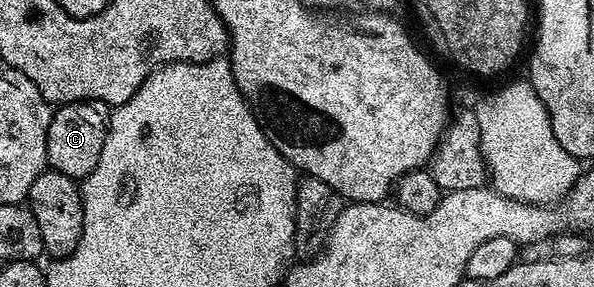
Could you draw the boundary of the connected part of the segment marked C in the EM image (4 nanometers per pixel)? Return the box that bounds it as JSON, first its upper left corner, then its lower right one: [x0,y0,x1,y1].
[46,100,111,182]

